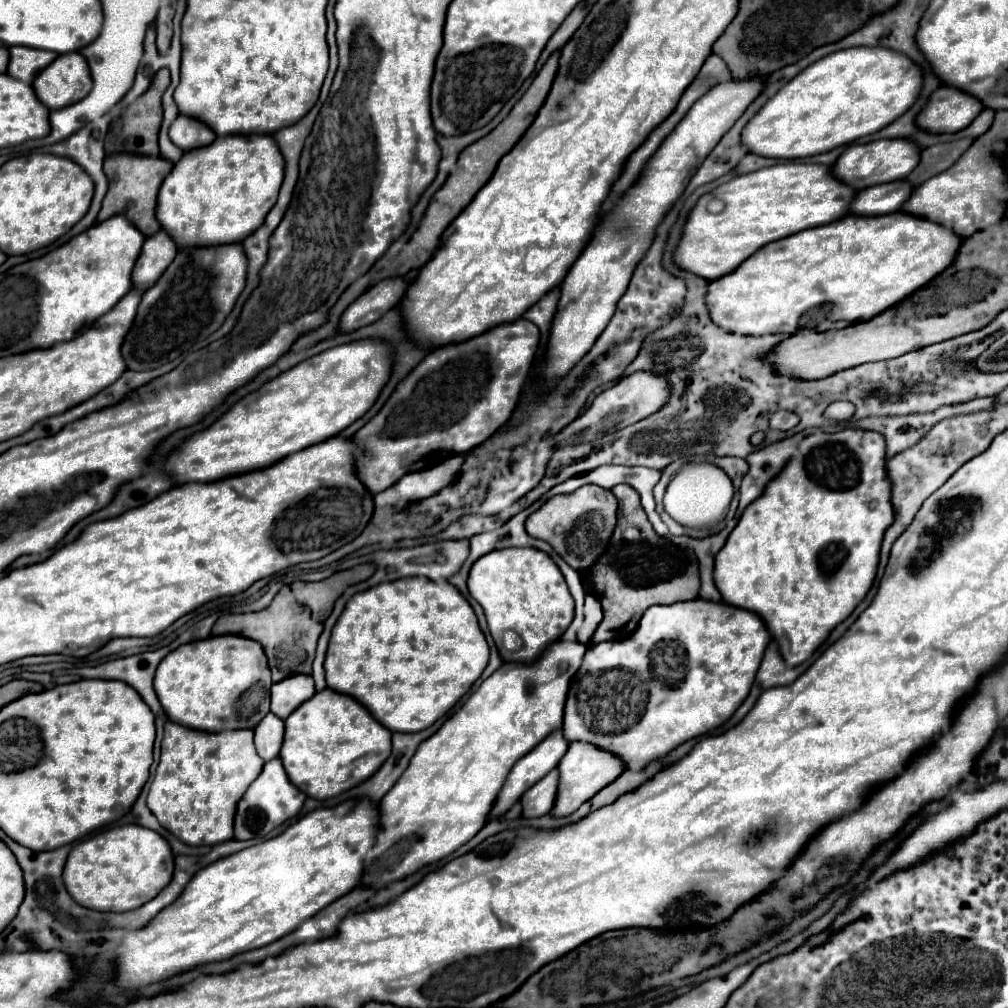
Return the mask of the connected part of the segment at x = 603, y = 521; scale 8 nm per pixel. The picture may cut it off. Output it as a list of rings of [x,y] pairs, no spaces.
[[[584,485],[572,495],[556,495],[526,519],[528,535],[542,539],[578,573],[584,573],[604,553],[616,527],[616,497],[598,485]]]

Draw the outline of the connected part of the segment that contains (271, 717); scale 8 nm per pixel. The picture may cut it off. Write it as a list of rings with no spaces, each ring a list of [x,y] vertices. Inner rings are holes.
[[[268,713],[254,729],[254,745],[264,761],[272,761],[280,755],[282,739],[284,739],[284,721],[278,719],[274,713]]]

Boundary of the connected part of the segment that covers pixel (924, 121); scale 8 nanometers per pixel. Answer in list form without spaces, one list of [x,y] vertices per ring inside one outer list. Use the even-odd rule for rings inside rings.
[[[940,87],[930,95],[916,123],[932,133],[956,133],[970,125],[982,109],[984,105],[970,93],[956,87]]]

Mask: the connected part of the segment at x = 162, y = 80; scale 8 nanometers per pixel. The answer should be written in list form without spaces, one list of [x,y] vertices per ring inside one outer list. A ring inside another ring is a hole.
[[[168,69],[152,79],[150,89],[138,97],[122,115],[122,137],[126,153],[158,157],[158,131],[162,123],[162,95],[170,85]]]

